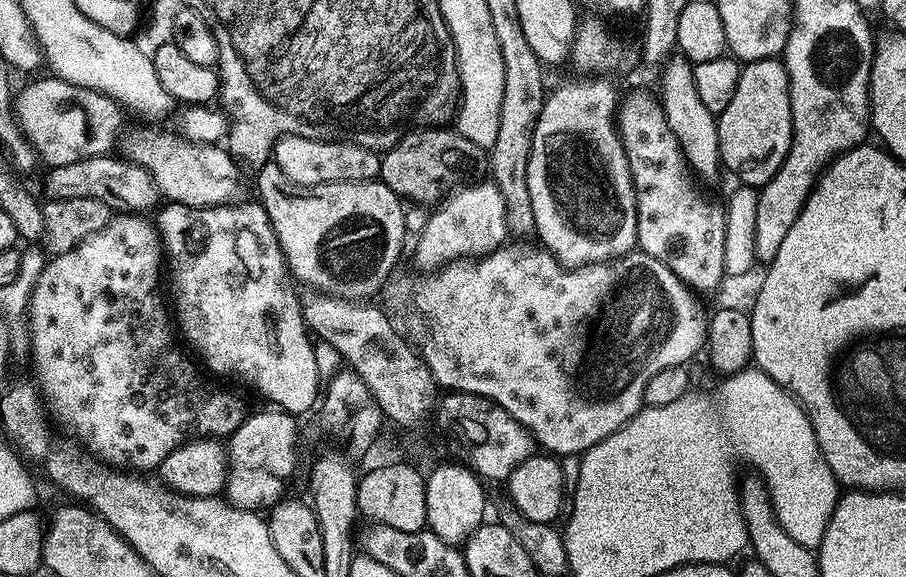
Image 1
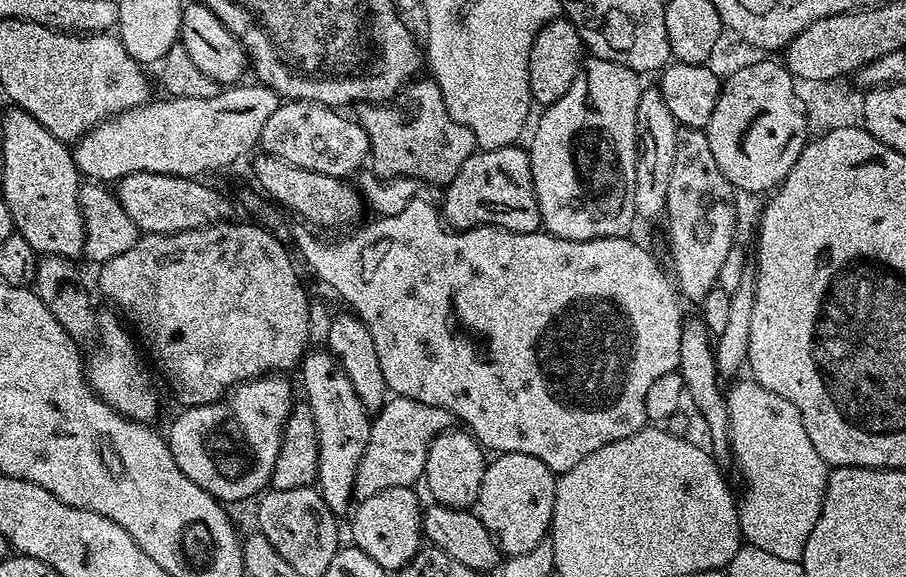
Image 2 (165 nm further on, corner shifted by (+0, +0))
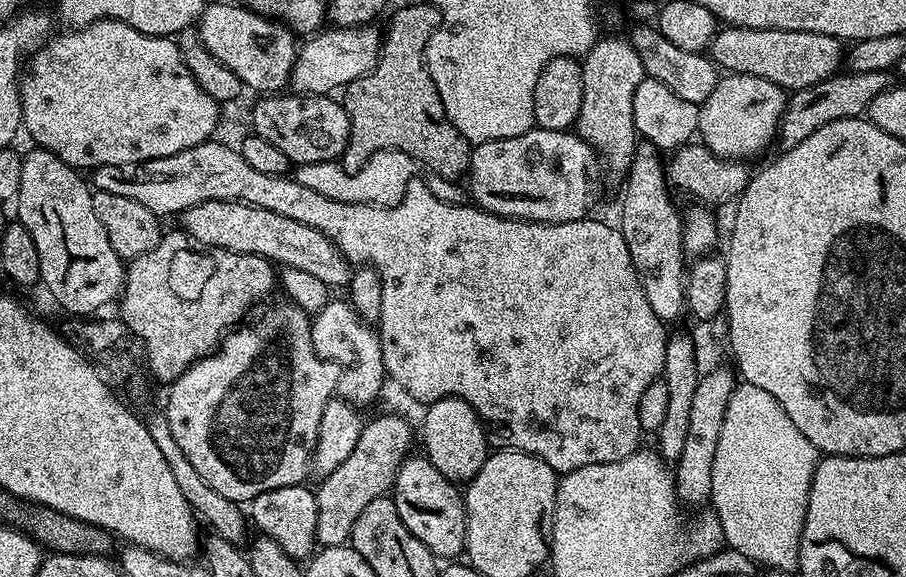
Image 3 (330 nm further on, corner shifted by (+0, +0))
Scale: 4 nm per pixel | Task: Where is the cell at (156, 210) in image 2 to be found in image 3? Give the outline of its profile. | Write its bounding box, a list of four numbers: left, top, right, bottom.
[178,200,353,286]

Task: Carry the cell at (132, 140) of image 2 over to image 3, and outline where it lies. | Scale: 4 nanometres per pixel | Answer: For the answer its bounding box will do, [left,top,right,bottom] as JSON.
[290,26,382,94]

